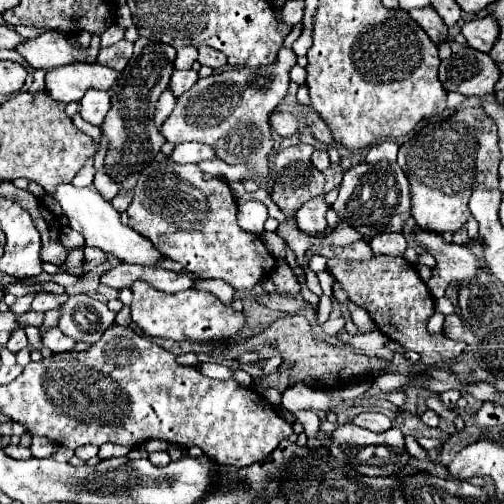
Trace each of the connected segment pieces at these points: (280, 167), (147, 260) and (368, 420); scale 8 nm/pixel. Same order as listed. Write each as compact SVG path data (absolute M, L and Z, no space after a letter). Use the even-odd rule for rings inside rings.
M297 144L297 146L289 146L285 150L279 150L277 156L275 156L275 162L273 162L273 168L271 168L271 180L273 180L271 200L281 208L281 212L289 219L295 218L297 210L307 200L313 200L313 198L323 194L325 178L309 160L313 150L315 148L309 146L309 144Z
M59 184L53 198L61 204L63 214L69 218L71 228L77 230L85 238L87 246L93 246L107 254L113 254L119 262L127 262L127 264L155 266L163 260L163 256L159 254L159 250L155 250L151 240L143 238L133 228L121 224L119 212L93 186L91 188L75 188L73 184Z
M361 412L351 422L361 428L367 428L371 432L383 432L383 430L391 428L391 420L383 412Z

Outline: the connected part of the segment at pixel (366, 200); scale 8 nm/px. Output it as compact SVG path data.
M387 160L379 164L357 164L345 172L333 208L339 218L355 226L365 240L383 232L399 232L411 216L411 184L403 170Z

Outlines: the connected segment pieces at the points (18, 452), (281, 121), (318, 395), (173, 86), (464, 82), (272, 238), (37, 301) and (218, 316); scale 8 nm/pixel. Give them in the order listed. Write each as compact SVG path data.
M11 442L11 444L5 448L5 452L7 452L11 458L31 458L31 450L25 448L25 446L21 446L19 442Z
M275 108L275 110L271 112L269 124L271 124L271 128L273 128L279 136L283 136L283 138L289 138L289 136L293 136L293 134L299 130L297 118L295 118L293 114L289 114L287 110L281 110L281 108Z
M295 384L283 392L283 408L289 412L299 412L299 410L315 410L315 412L327 412L341 404L343 400L331 398L329 394L321 390L313 390L305 384Z
M175 70L173 76L171 76L169 90L173 92L173 96L179 98L179 96L185 94L197 80L199 80L199 76L197 76L195 70Z
M451 42L453 56L439 66L439 80L447 92L455 90L465 96L487 96L501 78L497 64L489 54L477 52L465 44Z
M263 231L261 238L264 241L267 249L273 255L280 255L278 258L276 258L277 261L286 261L286 255L284 255L286 254L286 243L283 239L280 239L276 232Z
M41 292L33 298L33 310L35 312L47 312L53 308L59 308L59 304L63 304L63 294L47 294Z
M141 280L131 284L131 292L133 292L131 318L151 338L171 338L171 340L187 340L187 342L215 342L215 340L229 340L245 328L243 312L233 310L231 304L223 304L211 292L191 288L191 290L179 292L179 294L165 294L165 292L159 292L157 288L153 288L151 284L141 282Z

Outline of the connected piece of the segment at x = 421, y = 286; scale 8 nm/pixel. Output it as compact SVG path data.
M373 256L365 262L345 262L333 258L327 262L327 270L343 286L349 300L369 312L377 328L389 340L399 342L407 350L419 352L423 364L443 364L457 358L465 350L463 342L455 342L443 334L429 334L427 322L435 312L435 302L427 290L427 284L419 278L417 268L405 258Z

